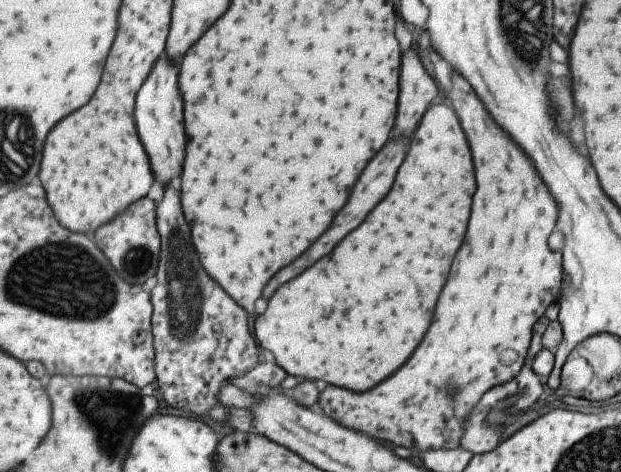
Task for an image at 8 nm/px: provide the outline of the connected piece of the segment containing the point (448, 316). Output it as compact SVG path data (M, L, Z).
M452 74L448 100L454 106L470 146L476 192L470 206L464 244L458 248L458 254L454 254L450 274L434 306L432 322L412 356L378 386L362 394L326 386L316 400L324 414L338 418L344 426L366 432L372 438L376 438L378 430L380 442L390 442L418 452L450 450L459 446L460 436L466 428L466 414L474 408L474 404L489 388L512 380L522 368L530 330L544 314L546 306L558 298L562 280L560 252L550 252L546 248L546 238L556 222L556 204L542 186L538 174L534 174L530 160L510 142L510 138L506 138L506 134L502 134L502 130L498 130L498 126L494 126L494 122L490 122L490 116L478 102L476 94L456 74Z

